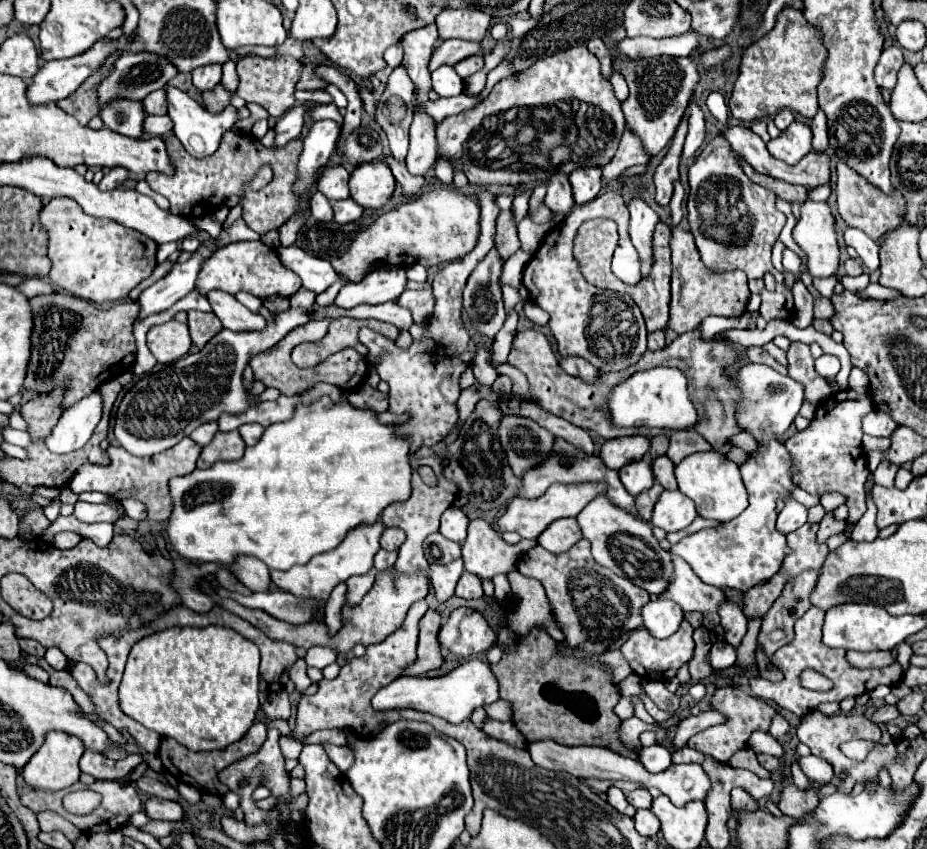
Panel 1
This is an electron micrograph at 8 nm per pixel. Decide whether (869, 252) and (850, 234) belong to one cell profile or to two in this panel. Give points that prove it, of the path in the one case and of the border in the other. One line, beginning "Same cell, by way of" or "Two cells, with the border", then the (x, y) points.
Same cell, by way of (861, 244)

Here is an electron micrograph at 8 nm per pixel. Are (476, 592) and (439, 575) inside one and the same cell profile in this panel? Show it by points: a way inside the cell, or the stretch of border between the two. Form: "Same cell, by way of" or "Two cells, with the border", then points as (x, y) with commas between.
Two cells, with the border (455, 595), (455, 589), (458, 580), (465, 571)

